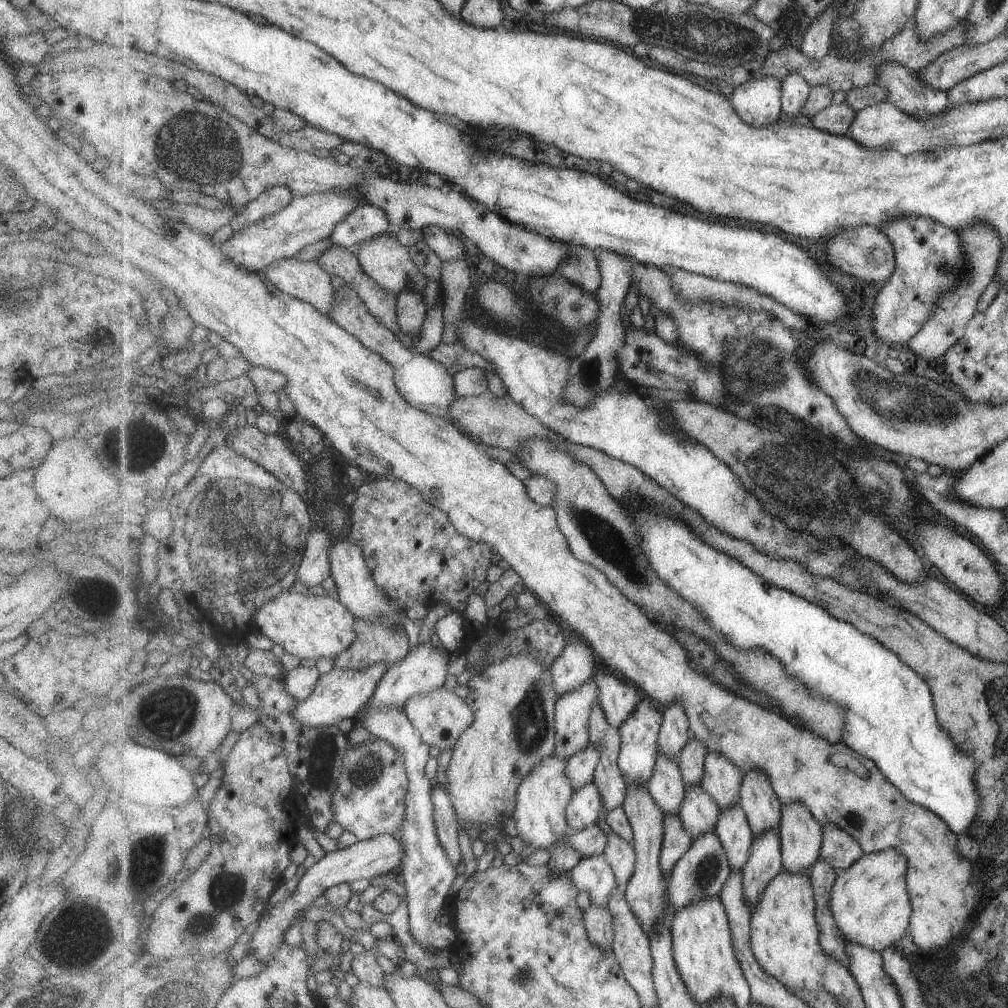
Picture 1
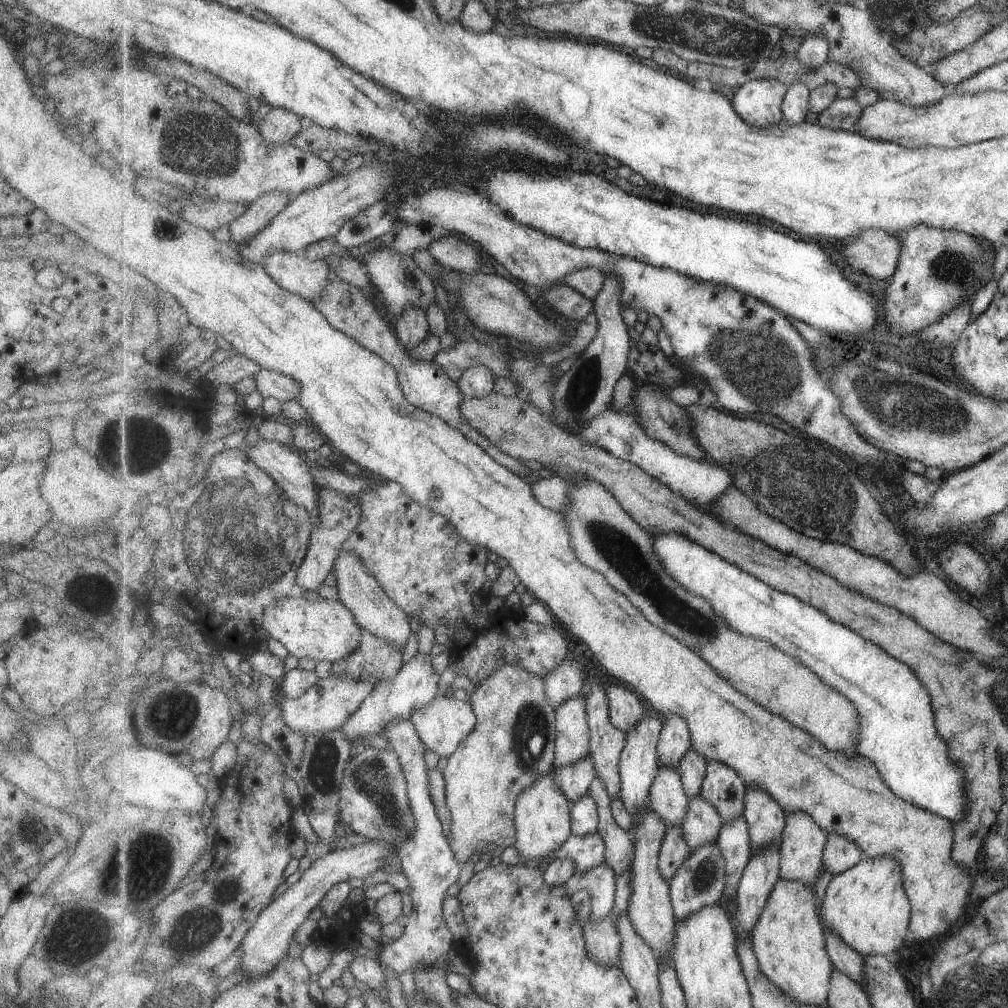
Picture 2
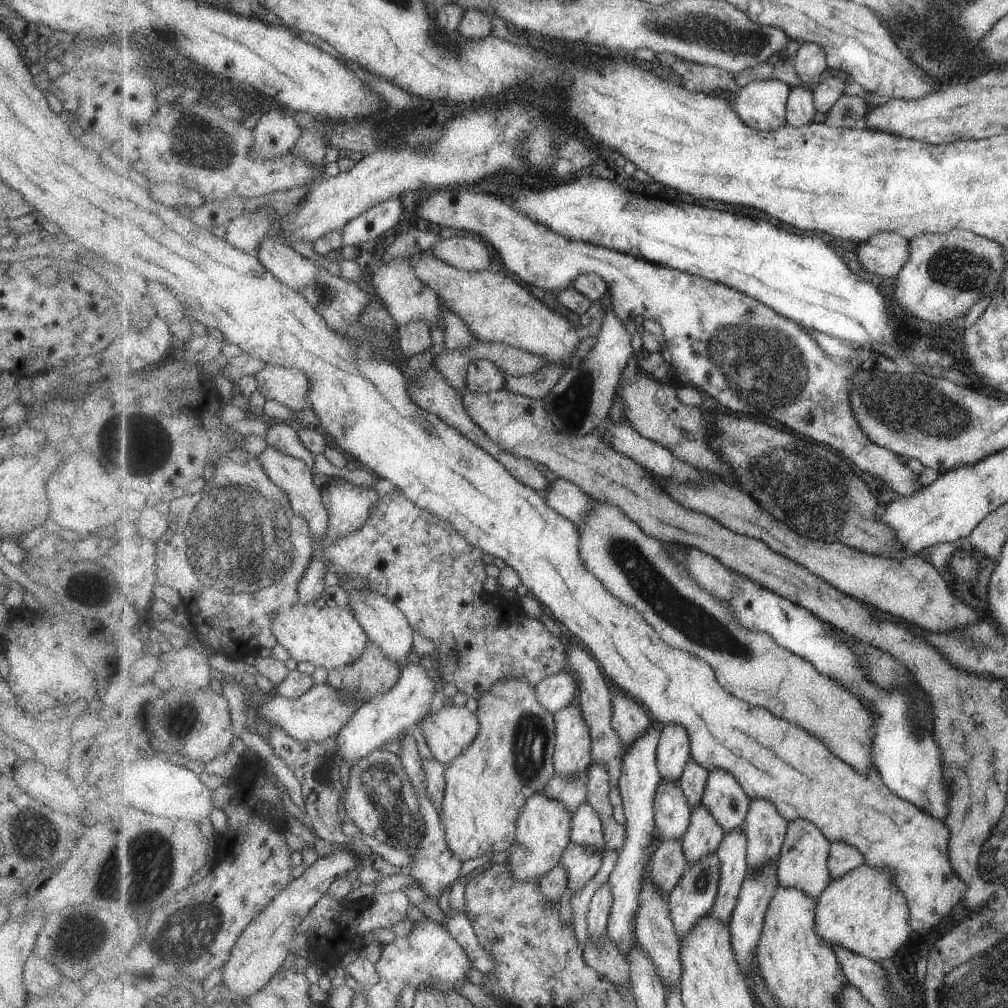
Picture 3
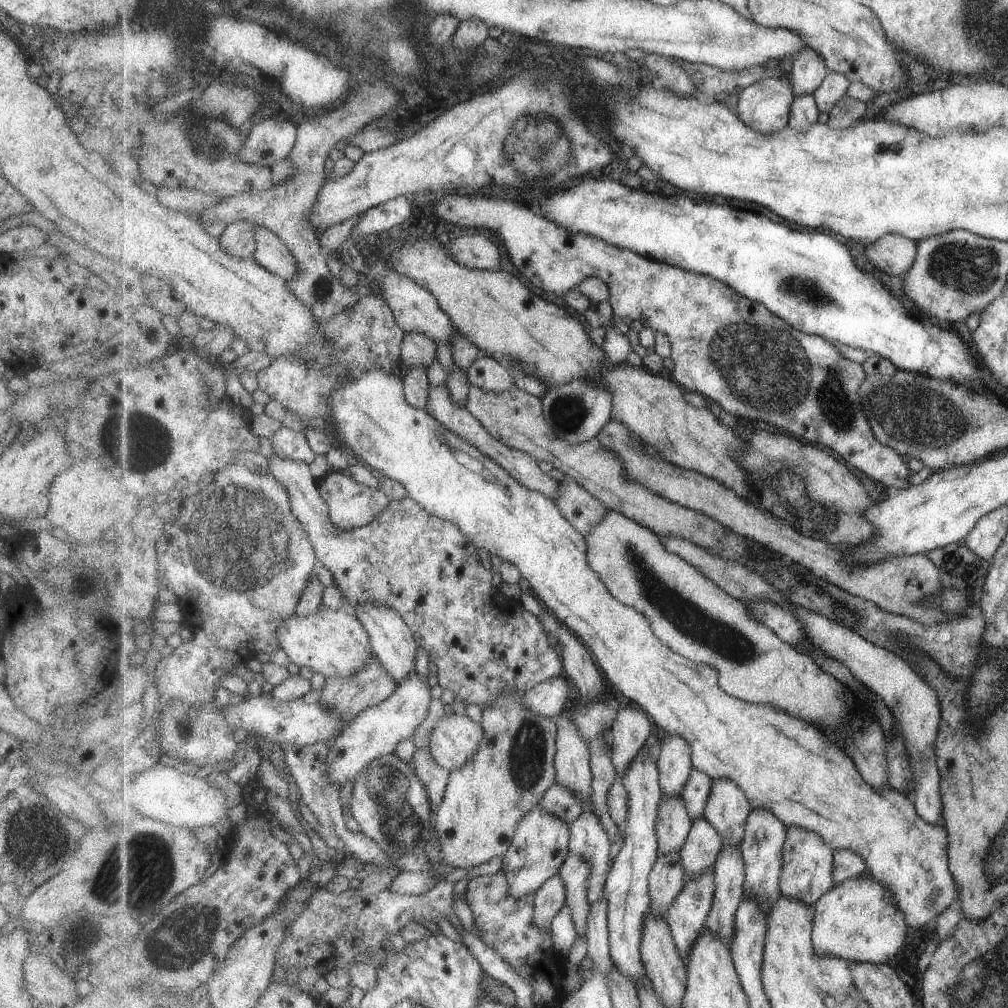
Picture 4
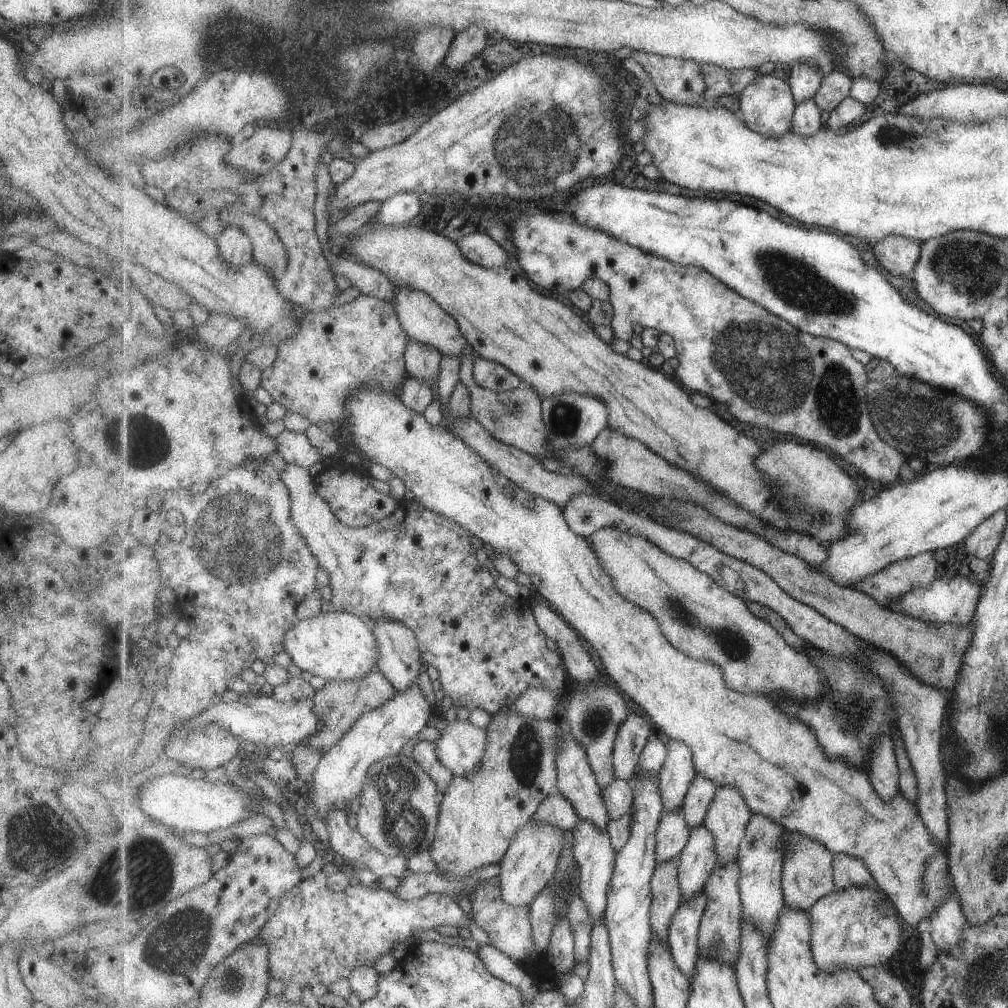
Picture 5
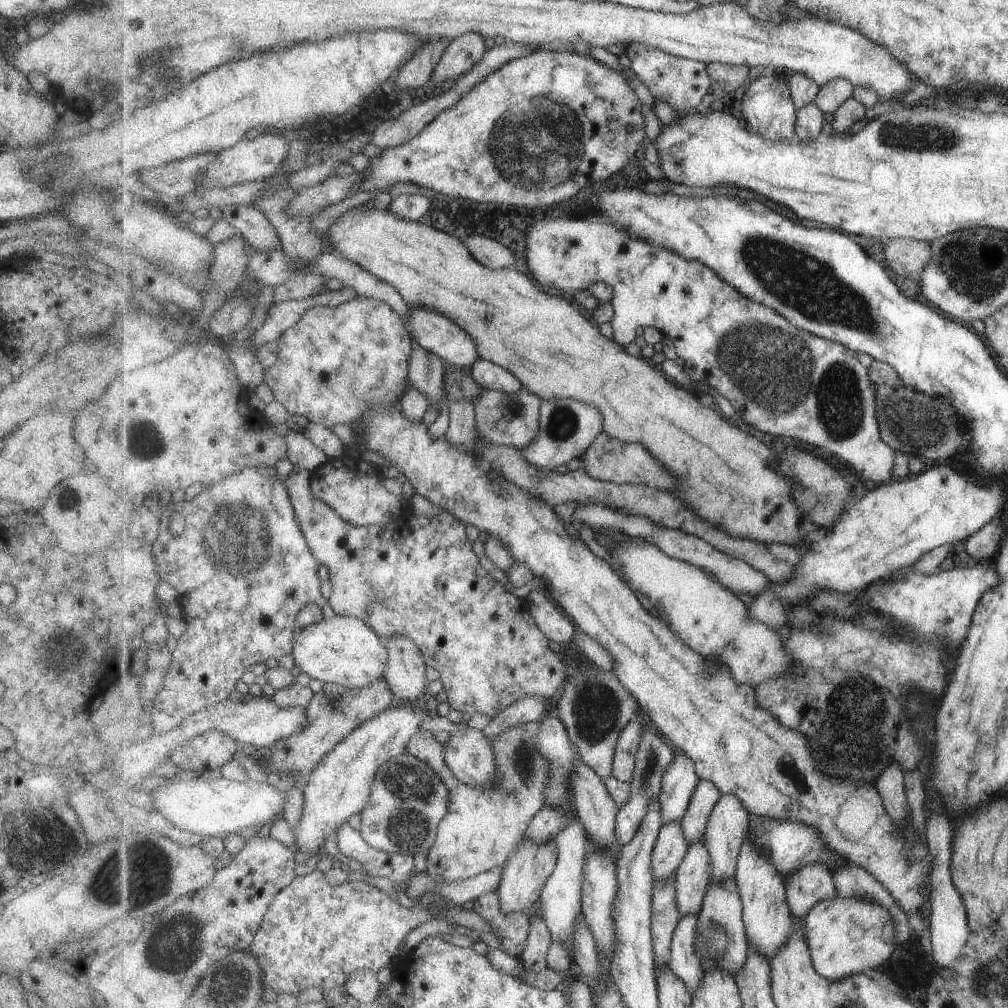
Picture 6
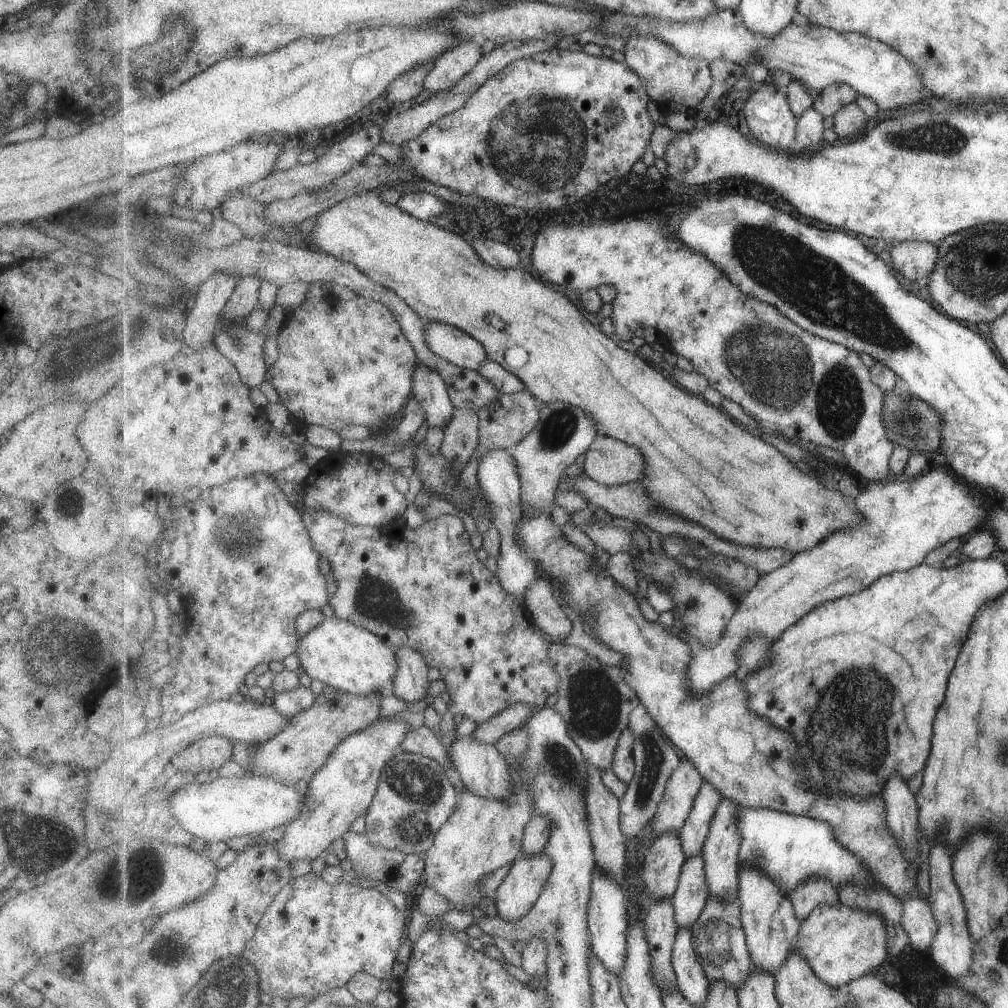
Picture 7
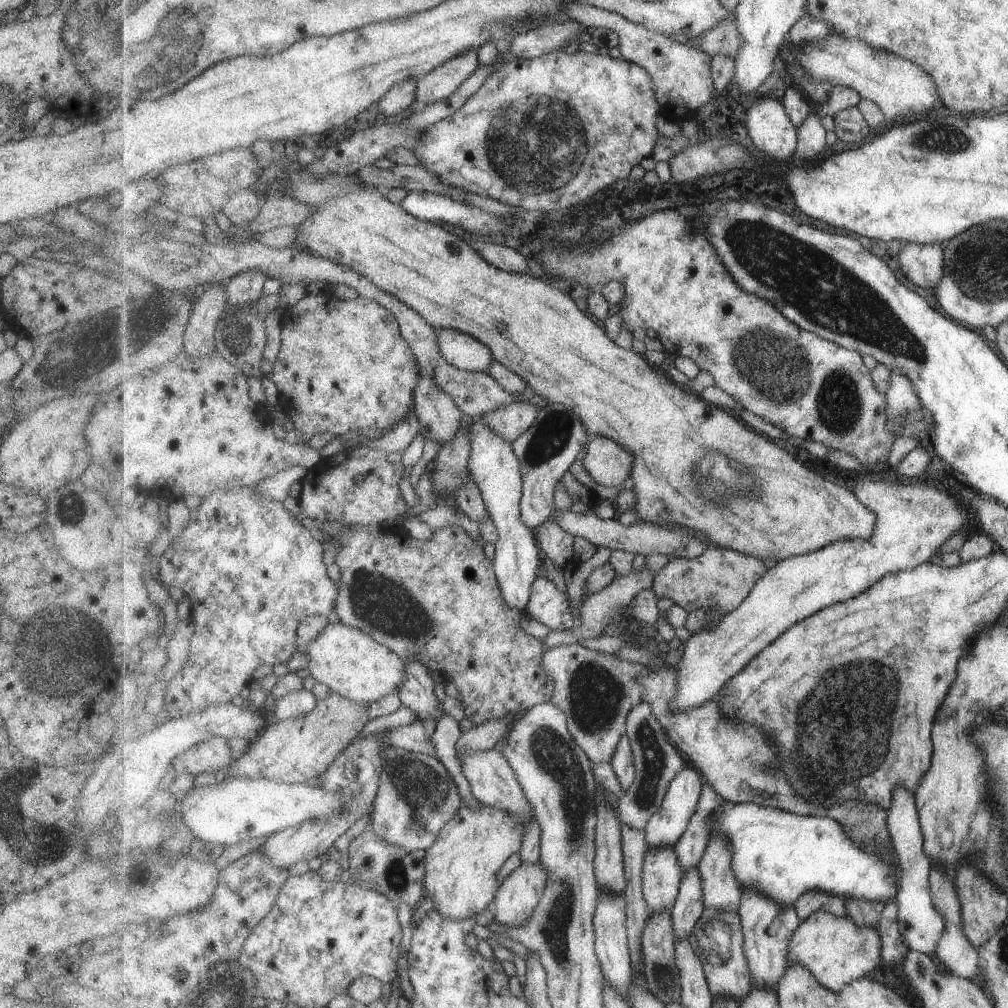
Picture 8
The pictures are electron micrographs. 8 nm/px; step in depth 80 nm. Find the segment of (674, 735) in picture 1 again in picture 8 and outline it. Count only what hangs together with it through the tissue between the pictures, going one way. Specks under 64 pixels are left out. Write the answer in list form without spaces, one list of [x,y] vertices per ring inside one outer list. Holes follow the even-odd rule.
[[[684,768],[671,781],[669,790],[667,791],[664,803],[661,808],[653,815],[653,818],[646,826],[646,841],[651,847],[662,847],[663,845],[675,846],[683,833],[689,826],[690,818],[697,810],[699,799],[702,793],[703,781],[701,781],[702,774],[699,774],[697,768]]]

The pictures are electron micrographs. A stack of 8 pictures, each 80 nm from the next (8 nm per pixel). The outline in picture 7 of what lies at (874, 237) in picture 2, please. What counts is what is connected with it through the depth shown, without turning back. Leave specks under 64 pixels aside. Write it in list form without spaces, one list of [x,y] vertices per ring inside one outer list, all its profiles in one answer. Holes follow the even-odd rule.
[[[899,242],[897,246],[893,246],[891,256],[895,260],[895,268],[903,272],[909,280],[923,278],[925,281],[937,262],[935,246],[927,242]]]

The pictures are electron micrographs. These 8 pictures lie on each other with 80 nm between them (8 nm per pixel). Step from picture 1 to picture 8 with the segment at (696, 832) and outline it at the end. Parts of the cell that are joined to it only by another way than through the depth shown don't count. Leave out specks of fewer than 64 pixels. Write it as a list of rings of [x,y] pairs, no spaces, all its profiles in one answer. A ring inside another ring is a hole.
[[[697,866],[690,868],[682,877],[679,894],[671,910],[674,933],[679,939],[688,938],[705,909],[703,881]]]

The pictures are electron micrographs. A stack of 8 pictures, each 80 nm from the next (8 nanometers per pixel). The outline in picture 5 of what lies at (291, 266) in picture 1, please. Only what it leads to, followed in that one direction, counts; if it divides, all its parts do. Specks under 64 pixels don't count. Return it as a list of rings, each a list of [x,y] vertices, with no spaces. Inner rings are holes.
[[[229,210],[223,211],[220,217],[226,227],[238,226],[252,238],[255,262],[272,269],[277,280],[286,273],[290,259],[288,250],[279,233],[267,227],[267,222],[253,215]]]

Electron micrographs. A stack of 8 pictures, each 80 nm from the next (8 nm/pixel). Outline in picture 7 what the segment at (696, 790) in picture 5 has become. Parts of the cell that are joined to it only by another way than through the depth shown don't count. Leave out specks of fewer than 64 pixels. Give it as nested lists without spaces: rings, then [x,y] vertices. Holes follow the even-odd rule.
[[[703,783],[690,815],[679,832],[687,858],[704,852],[713,817],[723,798],[721,791],[713,783]]]

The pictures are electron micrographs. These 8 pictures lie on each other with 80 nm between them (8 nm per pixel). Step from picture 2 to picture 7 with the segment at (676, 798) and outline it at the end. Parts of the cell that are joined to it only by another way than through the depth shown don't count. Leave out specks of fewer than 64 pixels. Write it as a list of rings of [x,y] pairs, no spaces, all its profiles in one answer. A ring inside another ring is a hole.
[[[669,831],[656,838],[643,864],[646,893],[652,902],[673,898],[687,859],[677,831]]]

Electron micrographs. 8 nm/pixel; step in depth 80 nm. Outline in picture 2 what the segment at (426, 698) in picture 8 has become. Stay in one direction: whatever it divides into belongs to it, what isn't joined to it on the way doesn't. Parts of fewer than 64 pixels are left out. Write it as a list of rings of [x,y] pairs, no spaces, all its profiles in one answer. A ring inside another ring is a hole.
[[[343,551],[337,558],[335,575],[340,601],[354,612],[362,629],[369,630],[377,637],[383,637],[390,644],[404,647],[411,636],[408,615],[387,595],[382,585],[368,572],[362,559],[350,551]]]

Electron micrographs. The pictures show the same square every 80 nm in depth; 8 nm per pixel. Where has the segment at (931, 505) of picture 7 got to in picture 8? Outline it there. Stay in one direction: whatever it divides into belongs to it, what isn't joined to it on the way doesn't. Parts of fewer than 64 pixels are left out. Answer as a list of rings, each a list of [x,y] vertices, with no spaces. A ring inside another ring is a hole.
[[[873,477],[863,479],[861,484],[857,484],[854,487],[854,493],[865,506],[878,515],[873,536],[868,539],[857,537],[837,541],[815,552],[794,555],[785,560],[779,560],[777,564],[771,564],[767,574],[761,577],[739,608],[725,615],[714,629],[697,631],[685,642],[686,649],[681,657],[678,674],[678,695],[670,702],[672,712],[693,709],[710,701],[722,690],[727,681],[739,674],[763,649],[798,622],[804,621],[826,606],[859,596],[886,574],[917,568],[929,560],[931,554],[967,520],[963,508],[953,500],[953,496],[939,482],[921,479],[903,482],[885,477]]]

